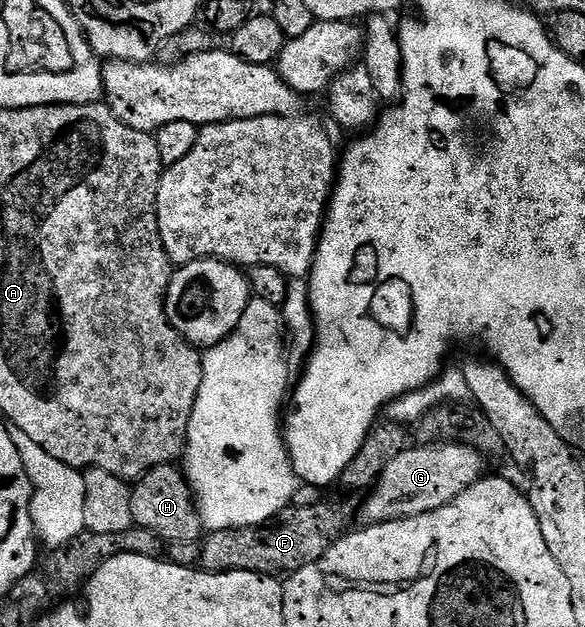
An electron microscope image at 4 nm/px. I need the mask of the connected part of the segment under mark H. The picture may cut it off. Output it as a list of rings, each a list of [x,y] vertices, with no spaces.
[[[166,464],[151,468],[144,476],[132,483],[131,498],[134,523],[138,527],[150,530],[169,542],[197,542],[203,538],[201,513],[197,510],[195,491],[189,485],[184,469]]]

